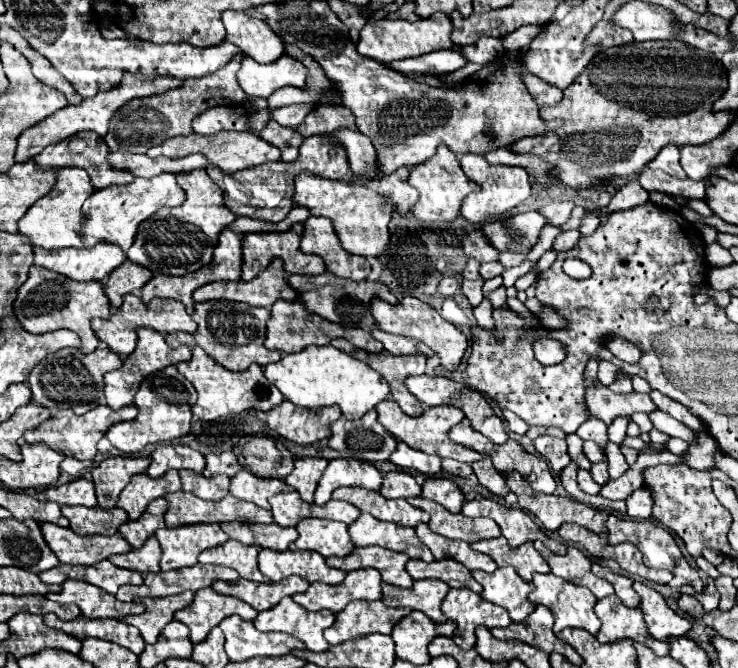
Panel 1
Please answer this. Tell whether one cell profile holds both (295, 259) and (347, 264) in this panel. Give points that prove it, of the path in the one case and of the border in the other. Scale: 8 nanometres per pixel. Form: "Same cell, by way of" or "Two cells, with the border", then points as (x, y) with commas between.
Two cells, with the border (304, 222), (304, 232), (302, 233), (300, 249), (302, 250), (302, 253), (311, 256), (321, 257), (324, 260), (324, 265), (326, 266), (327, 270)

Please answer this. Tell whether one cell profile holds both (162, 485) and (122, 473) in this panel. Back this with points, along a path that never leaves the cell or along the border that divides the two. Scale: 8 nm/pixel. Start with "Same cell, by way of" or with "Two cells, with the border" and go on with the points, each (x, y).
Two cells, with the border (117, 506), (120, 493), (124, 490), (124, 487), (126, 487), (126, 485), (130, 483), (132, 477), (135, 477), (140, 473), (146, 472)

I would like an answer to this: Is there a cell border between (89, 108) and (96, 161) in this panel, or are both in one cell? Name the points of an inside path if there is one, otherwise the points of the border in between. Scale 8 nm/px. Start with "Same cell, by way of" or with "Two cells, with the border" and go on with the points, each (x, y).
Two cells, with the border (33, 160), (44, 147), (55, 145), (82, 131), (93, 131), (104, 138)

